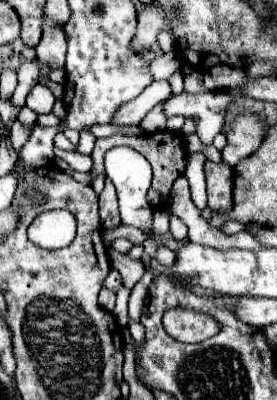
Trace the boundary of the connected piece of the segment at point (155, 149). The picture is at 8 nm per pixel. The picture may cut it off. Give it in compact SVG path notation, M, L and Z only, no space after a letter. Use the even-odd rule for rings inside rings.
M155 131L155 133L145 133L141 137L125 137L125 135L111 135L111 137L105 137L105 139L97 139L95 141L91 158L93 160L92 169L89 172L91 179L105 174L105 167L102 166L102 159L104 154L112 147L119 145L129 145L133 149L137 149L153 167L153 185L149 189L149 203L151 207L155 209L161 209L167 199L169 199L169 193L171 193L171 185L174 181L184 175L186 166L188 163L187 152L185 150L184 141L181 139L181 135L175 131Z

